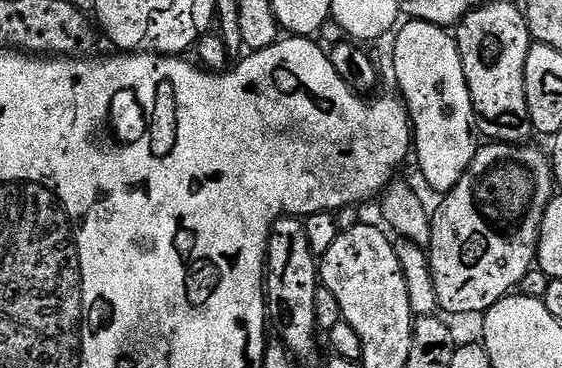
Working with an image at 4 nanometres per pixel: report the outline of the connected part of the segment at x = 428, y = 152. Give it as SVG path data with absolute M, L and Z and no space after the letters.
M410 19L405 23L397 30L392 77L398 80L401 100L410 114L412 153L418 156L418 169L438 195L445 195L454 190L476 159L480 148L479 119L468 91L468 79L464 79L455 34L427 21Z

